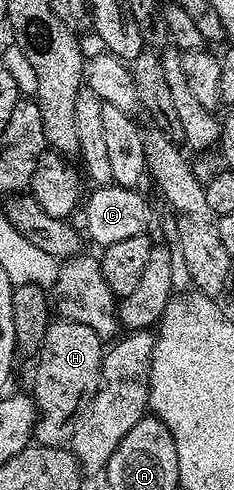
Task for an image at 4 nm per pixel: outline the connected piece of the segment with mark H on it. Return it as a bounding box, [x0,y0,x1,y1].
[34,318,104,447]

